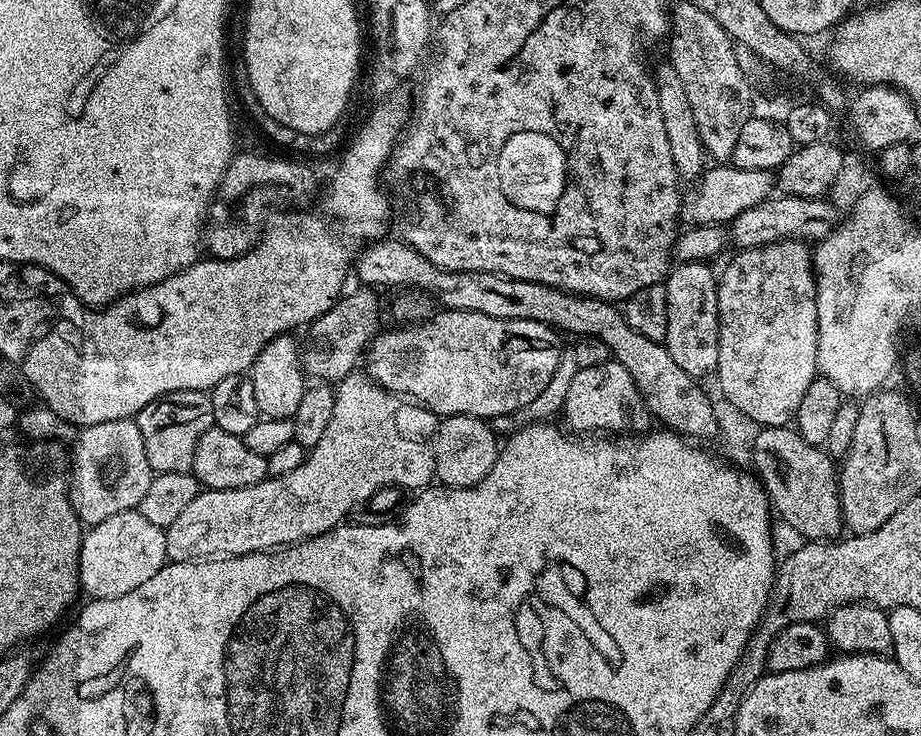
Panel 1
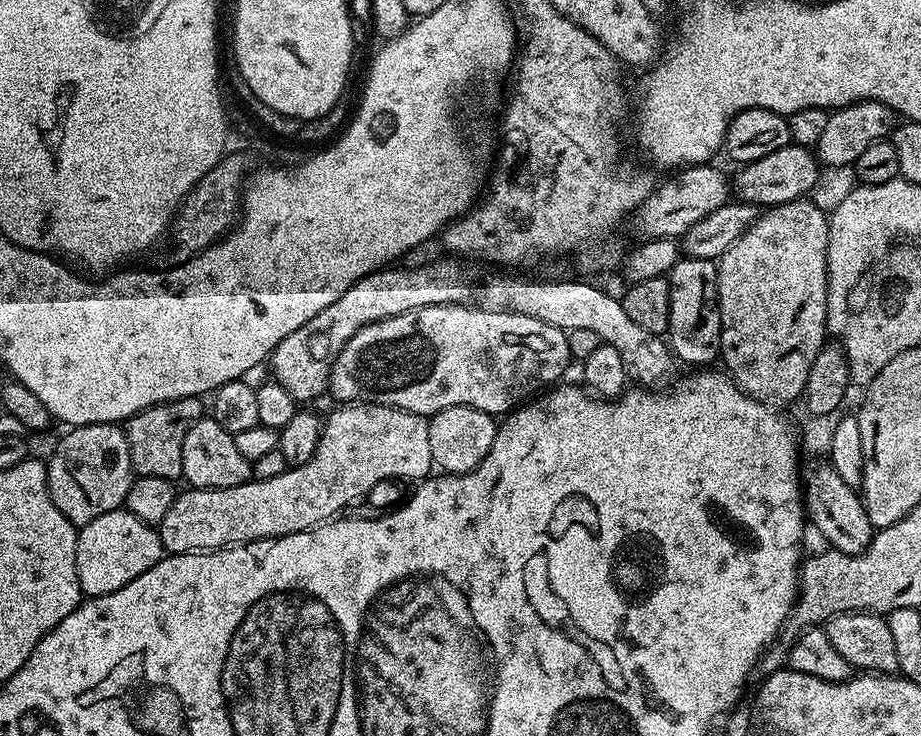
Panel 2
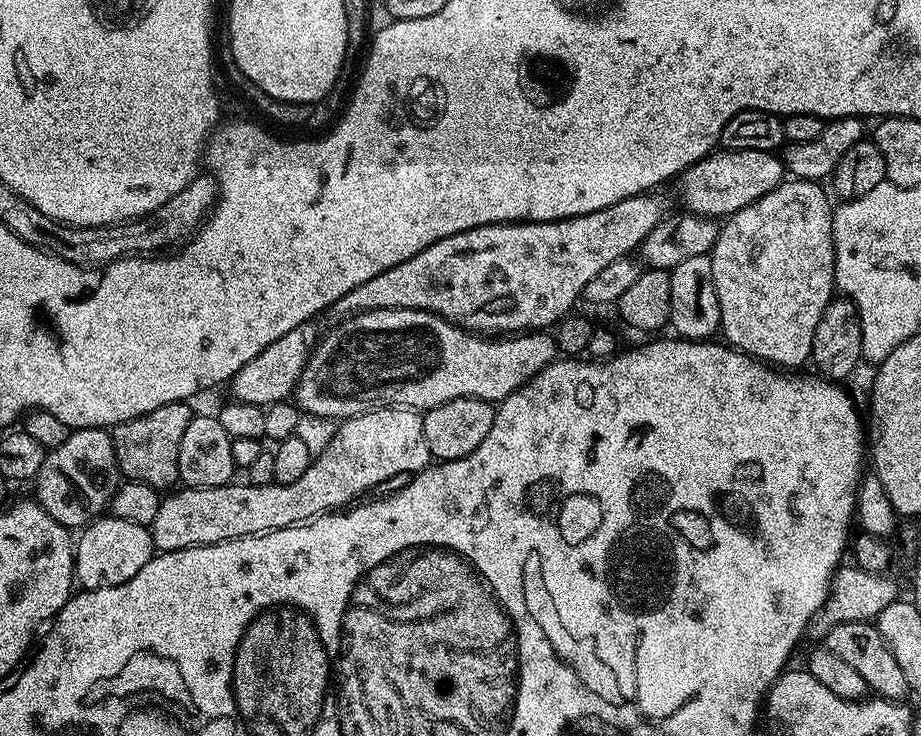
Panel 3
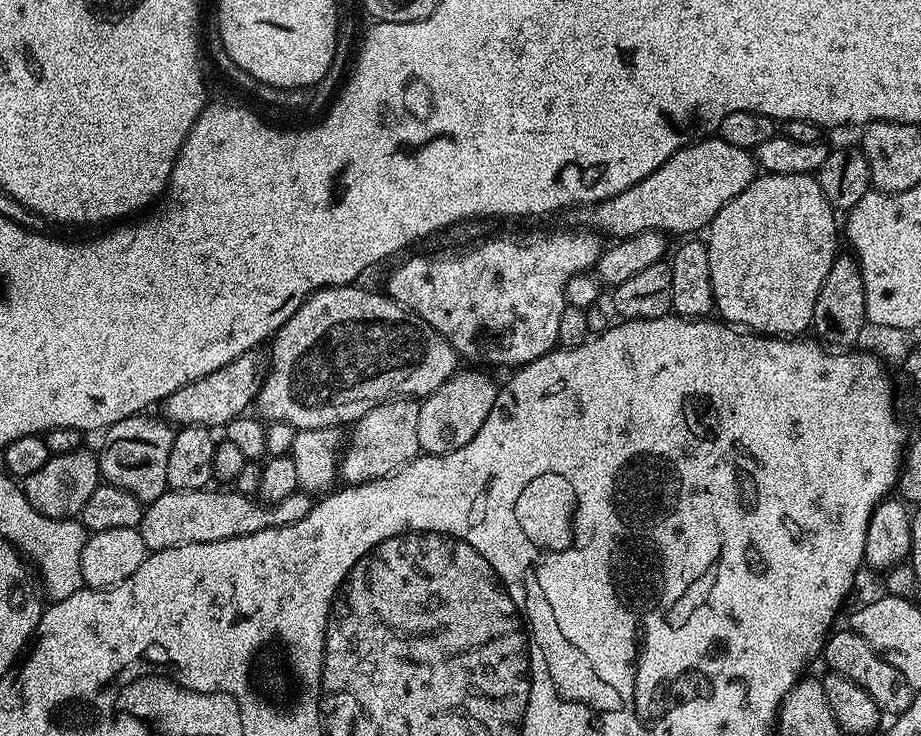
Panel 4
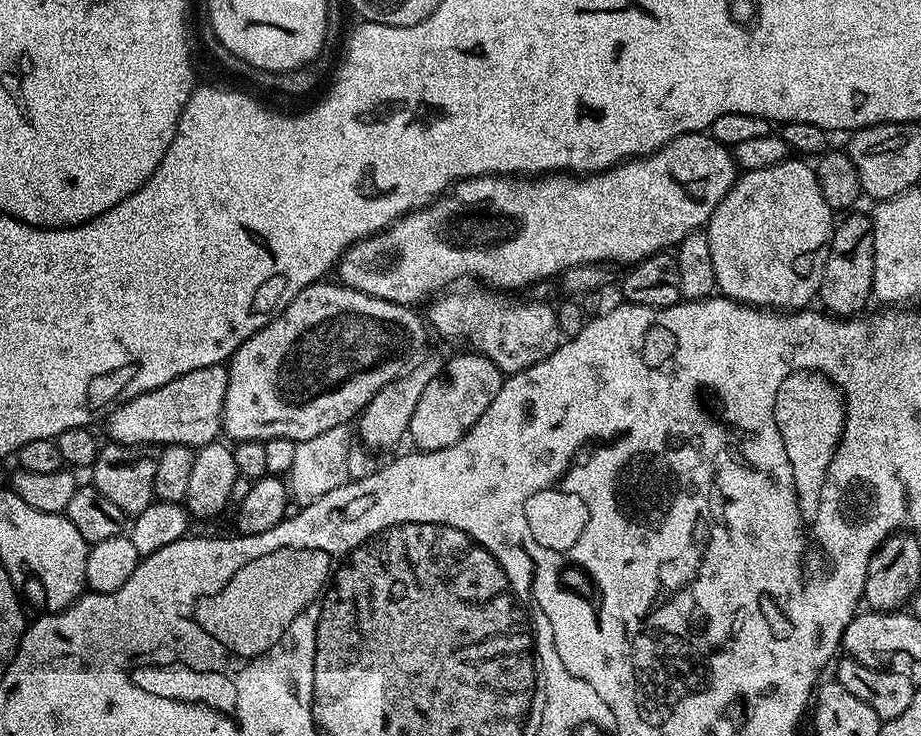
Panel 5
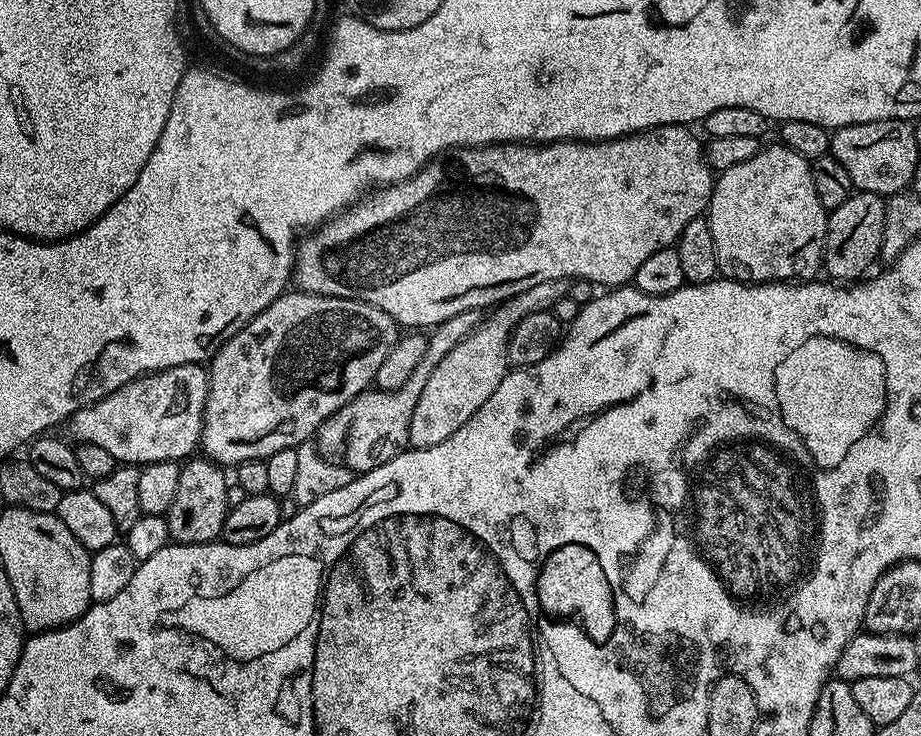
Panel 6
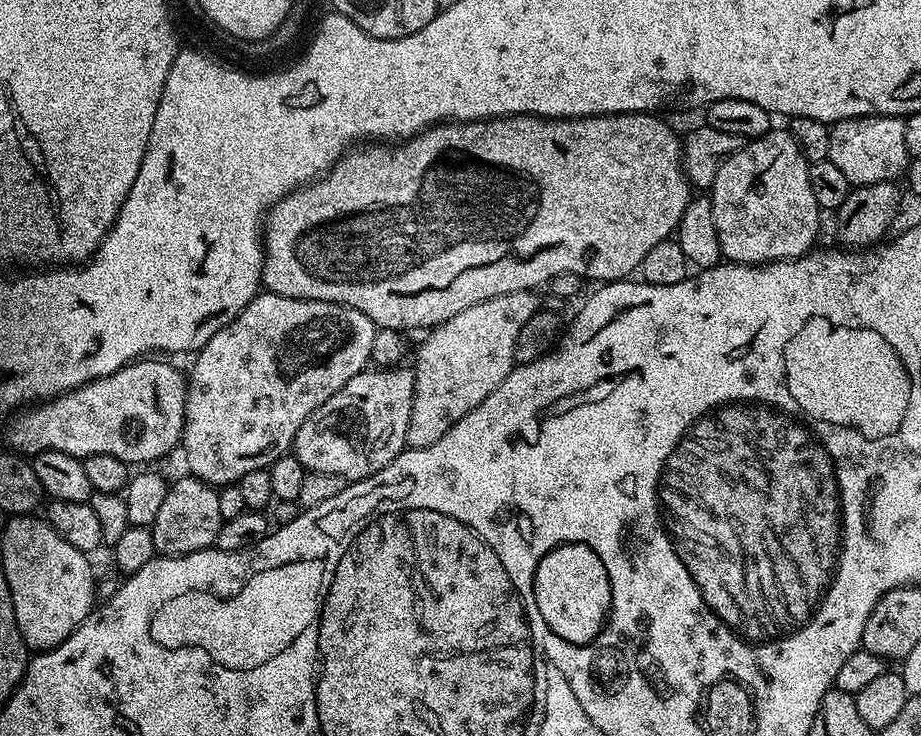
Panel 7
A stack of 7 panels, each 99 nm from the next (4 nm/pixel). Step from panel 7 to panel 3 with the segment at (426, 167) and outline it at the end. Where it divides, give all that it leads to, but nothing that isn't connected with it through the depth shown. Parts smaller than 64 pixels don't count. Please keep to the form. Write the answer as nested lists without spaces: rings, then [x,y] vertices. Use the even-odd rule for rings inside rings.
[[[714,150],[709,156],[703,156],[696,164],[691,164],[685,172],[679,173],[680,200],[687,211],[696,216],[727,218],[742,210],[742,206],[750,206],[750,202],[758,202],[762,194],[770,194],[774,186],[778,186],[786,178],[784,161],[776,152],[766,150]]]

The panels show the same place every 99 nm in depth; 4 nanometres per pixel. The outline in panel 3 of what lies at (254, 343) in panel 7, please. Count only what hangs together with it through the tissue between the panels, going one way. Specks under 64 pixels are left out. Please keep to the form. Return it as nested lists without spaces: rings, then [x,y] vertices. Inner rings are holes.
[[[387,308],[386,310],[370,310],[369,312],[358,312],[354,316],[341,319],[340,324],[336,324],[328,333],[321,335],[316,341],[315,348],[308,356],[306,366],[302,370],[300,380],[296,384],[294,393],[295,403],[298,405],[301,413],[309,412],[318,414],[326,418],[334,418],[337,422],[343,422],[349,416],[356,416],[359,412],[371,412],[373,408],[394,408],[403,406],[413,410],[427,410],[434,406],[442,406],[454,398],[478,398],[489,402],[499,402],[505,400],[516,388],[527,384],[529,380],[537,376],[547,364],[557,359],[558,349],[556,341],[547,331],[529,330],[519,334],[505,334],[499,338],[489,338],[483,334],[473,334],[459,328],[457,324],[451,324],[432,312],[419,312],[413,308]]]

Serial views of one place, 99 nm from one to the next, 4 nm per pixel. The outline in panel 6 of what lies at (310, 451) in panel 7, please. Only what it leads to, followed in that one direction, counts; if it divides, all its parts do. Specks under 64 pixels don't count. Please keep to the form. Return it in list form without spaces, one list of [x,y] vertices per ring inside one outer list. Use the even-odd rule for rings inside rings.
[[[472,309],[448,318],[437,324],[429,333],[426,353],[422,361],[408,377],[404,386],[396,391],[382,391],[377,388],[356,396],[323,423],[316,435],[316,445],[329,459],[339,460],[355,473],[369,472],[395,458],[409,447],[410,418],[418,404],[422,389],[430,380],[434,367],[442,362],[462,339],[479,328],[484,314],[481,309]]]

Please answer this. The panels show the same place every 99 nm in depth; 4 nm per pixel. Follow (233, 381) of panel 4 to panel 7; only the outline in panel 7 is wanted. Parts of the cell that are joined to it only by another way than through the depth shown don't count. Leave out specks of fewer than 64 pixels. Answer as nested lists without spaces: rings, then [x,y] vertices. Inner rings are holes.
[[[137,359],[106,378],[17,411],[7,421],[7,447],[28,458],[40,452],[61,452],[81,458],[108,454],[129,466],[140,463],[148,466],[151,460],[170,455],[182,444],[188,381],[183,371],[180,373],[164,360],[167,359]]]

